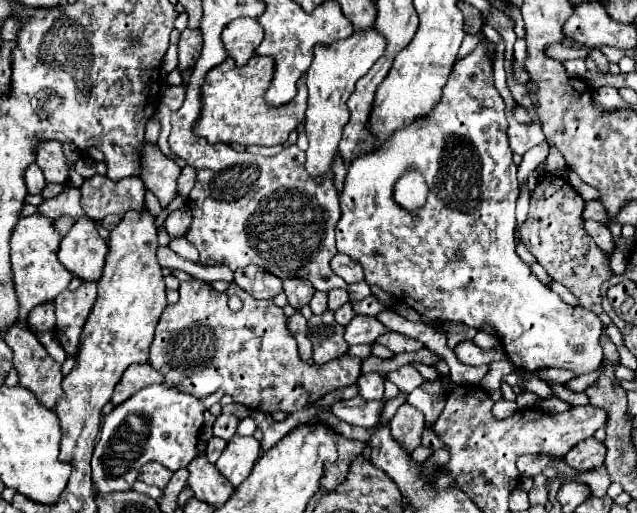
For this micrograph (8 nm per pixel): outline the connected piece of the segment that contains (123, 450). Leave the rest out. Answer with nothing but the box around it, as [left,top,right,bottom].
[92,384,202,496]

